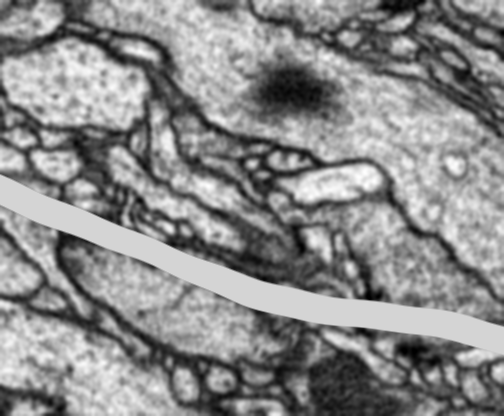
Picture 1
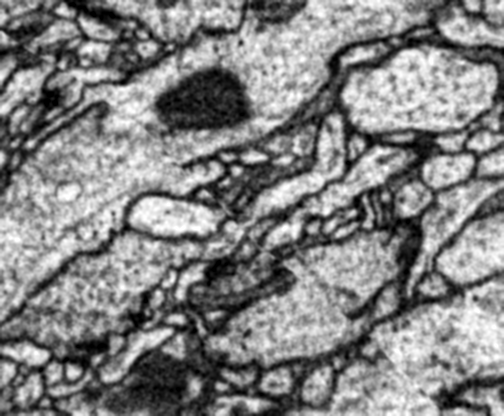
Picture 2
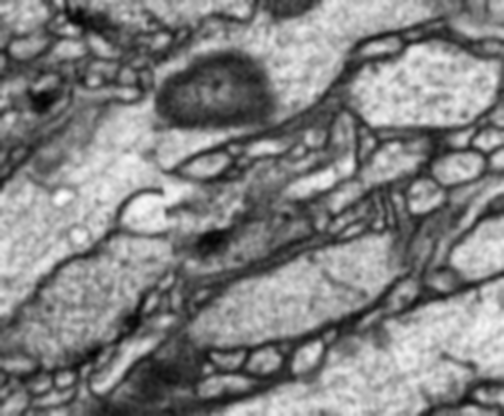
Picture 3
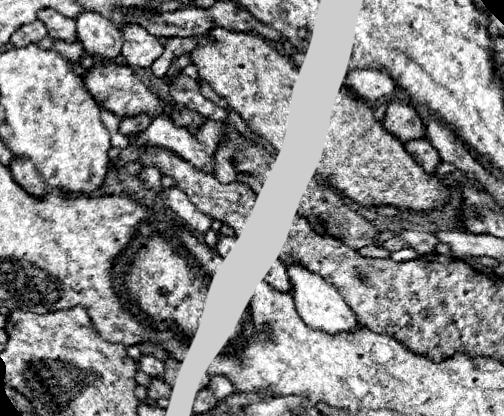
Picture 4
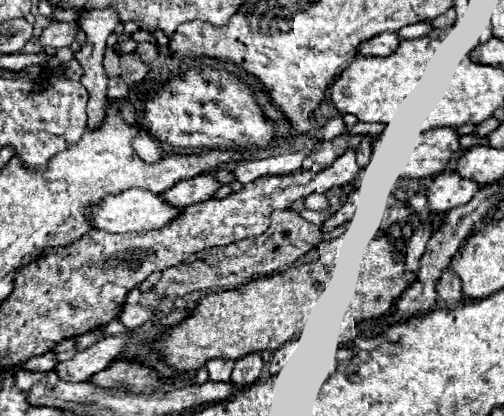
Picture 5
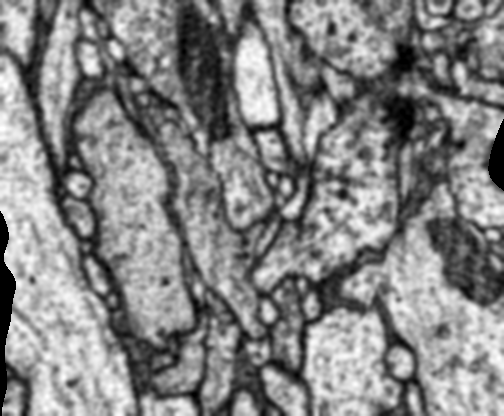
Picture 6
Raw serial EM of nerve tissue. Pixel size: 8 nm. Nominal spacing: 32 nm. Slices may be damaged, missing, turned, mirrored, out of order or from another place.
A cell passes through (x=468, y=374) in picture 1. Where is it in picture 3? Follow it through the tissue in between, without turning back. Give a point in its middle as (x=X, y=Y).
(x=9, y=410)

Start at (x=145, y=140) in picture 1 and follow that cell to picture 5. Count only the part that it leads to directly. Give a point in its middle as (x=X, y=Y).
(x=363, y=155)

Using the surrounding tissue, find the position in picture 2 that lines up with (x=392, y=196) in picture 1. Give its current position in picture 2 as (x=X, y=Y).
(x=124, y=225)

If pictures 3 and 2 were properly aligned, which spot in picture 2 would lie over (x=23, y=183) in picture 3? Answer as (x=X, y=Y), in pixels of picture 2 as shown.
(x=30, y=177)

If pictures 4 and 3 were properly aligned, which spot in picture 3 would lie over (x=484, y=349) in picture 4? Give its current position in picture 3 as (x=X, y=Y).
(x=24, y=322)

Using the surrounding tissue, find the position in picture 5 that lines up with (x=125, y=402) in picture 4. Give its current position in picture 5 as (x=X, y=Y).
(x=125, y=9)

